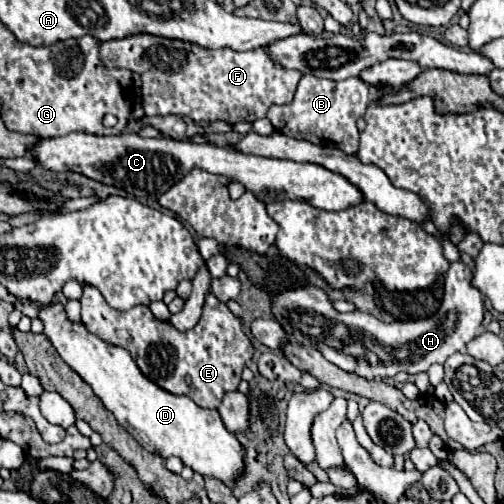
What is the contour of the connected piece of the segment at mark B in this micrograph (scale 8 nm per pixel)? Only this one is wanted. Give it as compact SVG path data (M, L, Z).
M303 75L295 97L287 105L271 105L267 119L273 127L285 135L295 139L307 139L315 145L331 145L339 147L341 151L353 155L359 147L359 131L355 127L357 117L365 115L369 105L369 87L359 79L351 77L345 81L331 81L319 79L315 75Z

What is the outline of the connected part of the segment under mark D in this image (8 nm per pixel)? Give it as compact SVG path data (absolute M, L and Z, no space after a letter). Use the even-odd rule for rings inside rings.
M51 303L47 307L39 309L41 313L41 321L45 325L45 335L49 337L49 341L53 343L53 347L57 349L57 353L61 355L61 359L73 369L77 371L83 381L87 381L95 395L103 401L103 405L115 415L115 419L119 421L121 427L125 427L135 439L137 443L151 451L157 453L161 457L179 457L183 461L183 465L191 467L195 473L203 475L203 477L213 477L225 485L235 483L243 473L245 473L245 449L241 447L241 443L237 441L237 437L225 429L219 413L215 409L203 409L199 405L195 405L193 399L185 397L185 395L173 395L163 391L161 387L157 387L155 383L151 383L147 377L143 377L143 373L139 371L139 367L135 365L135 361L131 359L129 351L123 347L115 347L105 343L103 339L99 339L97 335L89 333L83 323L71 323L67 319L65 307L61 303Z

